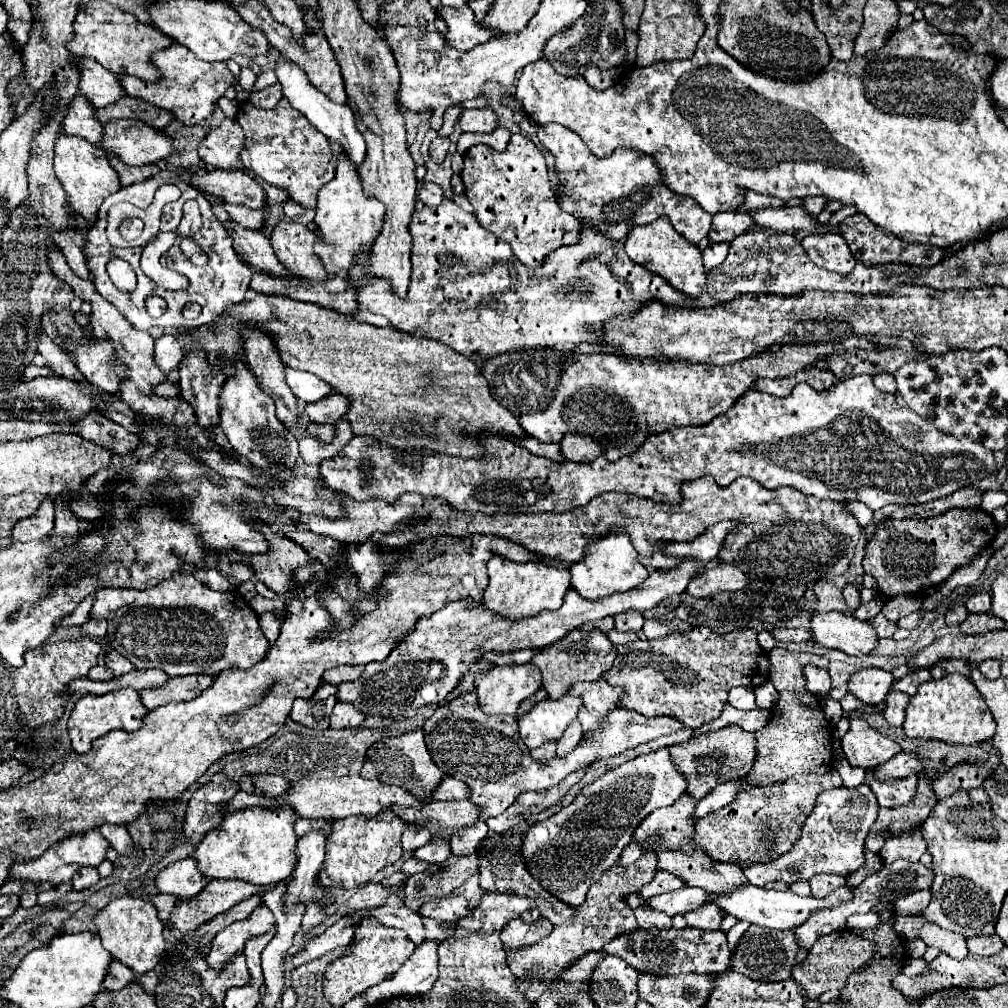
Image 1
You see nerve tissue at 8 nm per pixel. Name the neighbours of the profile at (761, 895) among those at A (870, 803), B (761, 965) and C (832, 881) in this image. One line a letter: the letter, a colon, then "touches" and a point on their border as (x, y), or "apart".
A: touches (755, 885)
B: touches (771, 929)
C: touches (827, 895)

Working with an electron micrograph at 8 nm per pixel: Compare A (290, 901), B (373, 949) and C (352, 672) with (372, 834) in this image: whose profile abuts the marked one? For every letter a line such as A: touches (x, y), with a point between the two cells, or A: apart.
A: touches (321, 866)
B: apart
C: apart

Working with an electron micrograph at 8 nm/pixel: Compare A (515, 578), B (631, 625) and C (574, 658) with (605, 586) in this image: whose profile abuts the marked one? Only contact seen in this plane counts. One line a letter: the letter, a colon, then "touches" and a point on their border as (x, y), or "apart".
A: touches (570, 577)
B: apart
C: apart

